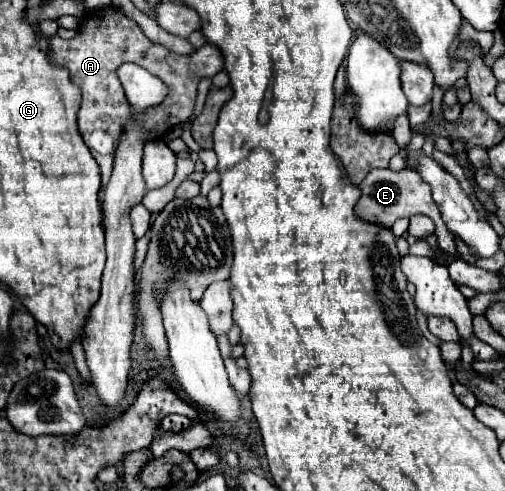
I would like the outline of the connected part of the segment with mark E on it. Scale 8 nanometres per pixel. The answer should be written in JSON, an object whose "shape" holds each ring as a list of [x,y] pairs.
{"shape":[[[374,169],[366,175],[364,183],[360,185],[360,199],[356,203],[354,213],[358,215],[358,219],[368,221],[368,223],[378,223],[386,229],[392,227],[392,223],[400,217],[412,217],[412,215],[426,215],[434,221],[436,225],[436,237],[438,237],[438,247],[446,253],[456,255],[456,245],[454,245],[454,237],[446,231],[444,223],[442,223],[442,215],[432,199],[430,193],[430,185],[422,179],[422,175],[418,175],[416,171],[410,169],[402,169],[402,171],[392,171],[392,169]]]}

